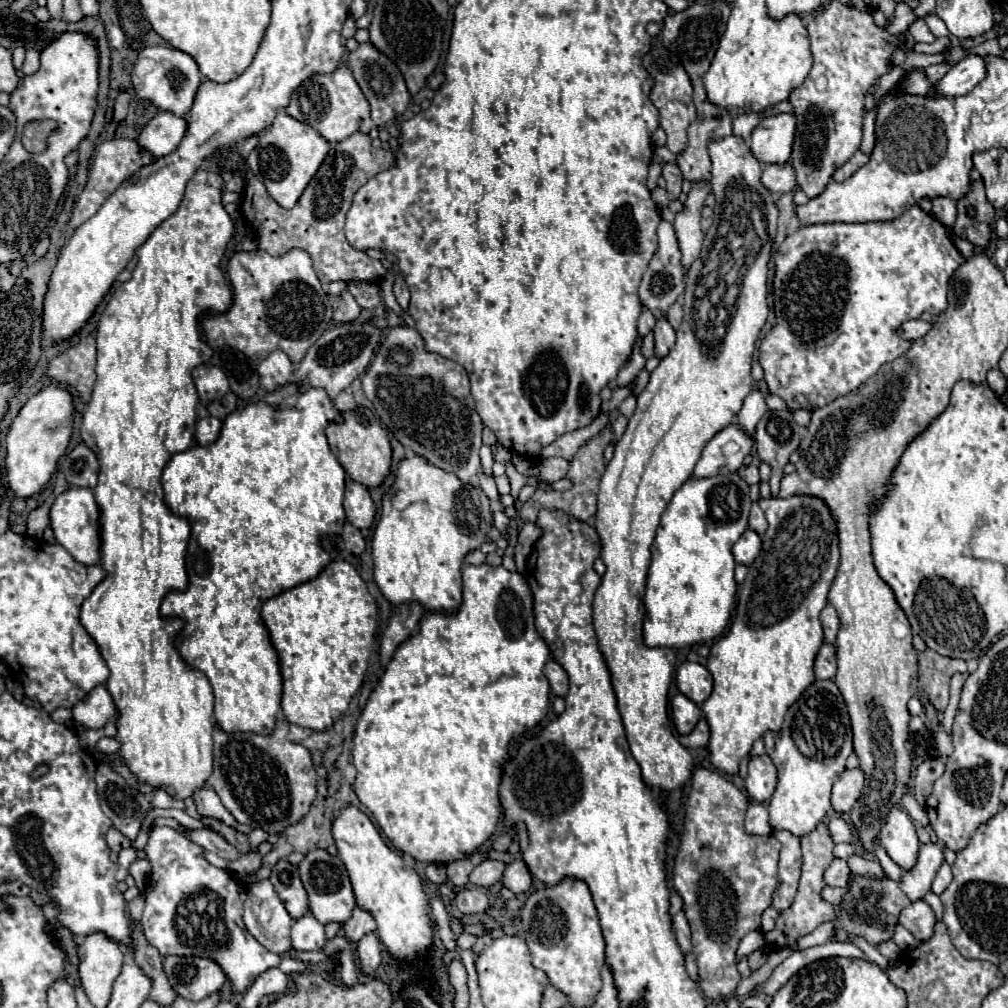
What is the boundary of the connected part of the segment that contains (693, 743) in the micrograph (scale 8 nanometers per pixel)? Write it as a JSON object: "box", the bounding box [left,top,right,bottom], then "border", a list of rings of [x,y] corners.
{"box":[680,717,710,749],"border":[[[704,717],[698,721],[698,725],[694,727],[692,733],[680,737],[680,743],[682,743],[684,747],[692,747],[692,749],[706,747],[708,741],[710,741],[710,727],[708,727],[708,723],[706,723]]]}

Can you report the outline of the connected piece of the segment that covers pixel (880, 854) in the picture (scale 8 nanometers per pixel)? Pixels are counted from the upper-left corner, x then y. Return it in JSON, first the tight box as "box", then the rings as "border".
{"box":[876,841,902,881],"border":[[[876,841],[876,857],[878,857],[884,873],[886,873],[890,879],[894,879],[894,881],[900,881],[900,879],[902,879],[902,869],[886,855],[884,847],[882,847],[878,841]]]}

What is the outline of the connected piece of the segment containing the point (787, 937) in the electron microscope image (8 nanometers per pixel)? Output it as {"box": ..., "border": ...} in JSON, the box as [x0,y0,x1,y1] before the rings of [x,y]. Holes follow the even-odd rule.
{"box":[766,823,834,947],"border":[[[820,823],[812,833],[808,833],[808,835],[802,837],[802,859],[804,859],[804,863],[802,863],[802,877],[800,877],[798,895],[796,895],[794,903],[790,905],[790,909],[786,909],[786,911],[780,913],[778,923],[776,923],[776,929],[770,931],[770,933],[766,933],[766,941],[772,943],[772,947],[788,947],[788,945],[794,945],[800,935],[808,935],[816,927],[820,927],[822,923],[834,919],[834,907],[828,905],[828,903],[824,903],[820,899],[820,891],[824,887],[824,883],[822,883],[822,871],[834,859],[832,847],[834,847],[834,843],[832,843],[830,833],[828,833],[828,827],[824,823]],[[780,929],[784,929],[782,935],[780,935]]]}

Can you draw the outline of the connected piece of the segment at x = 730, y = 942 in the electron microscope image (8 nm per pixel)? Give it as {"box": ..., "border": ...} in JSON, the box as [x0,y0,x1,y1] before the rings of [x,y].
{"box":[674,769,778,999],"border":[[[694,769],[690,793],[684,801],[684,823],[680,849],[674,865],[674,889],[684,899],[684,913],[692,929],[692,953],[700,971],[700,987],[708,999],[728,999],[734,995],[742,975],[736,969],[736,949],[740,939],[760,929],[760,915],[772,903],[772,893],[778,885],[778,853],[776,837],[756,837],[744,831],[746,795],[724,775],[712,769]]]}

